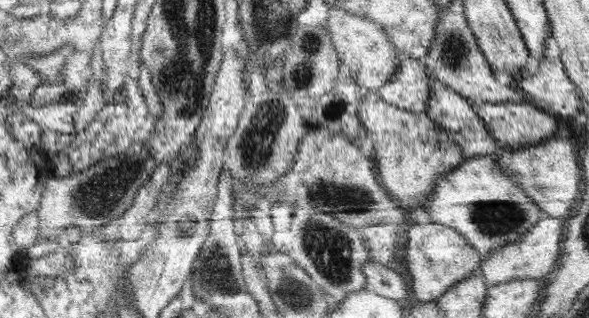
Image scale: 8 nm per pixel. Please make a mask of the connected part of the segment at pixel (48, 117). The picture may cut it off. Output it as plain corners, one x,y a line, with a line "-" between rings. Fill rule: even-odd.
31,103
22,107
22,117
33,120
42,125
44,129
50,131
60,131
60,133
74,133
74,114
77,107
73,103
52,103
44,107
33,107

